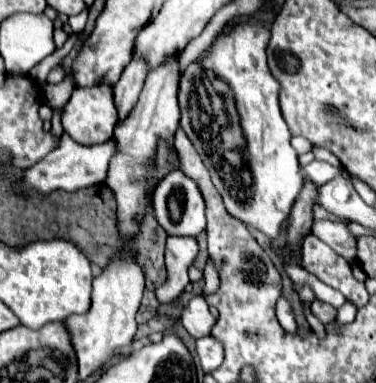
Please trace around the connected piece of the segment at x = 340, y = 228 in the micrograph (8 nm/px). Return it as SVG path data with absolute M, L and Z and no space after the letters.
M313 220L311 234L315 234L325 244L329 244L347 262L355 262L355 236L347 230L347 226L343 222Z

